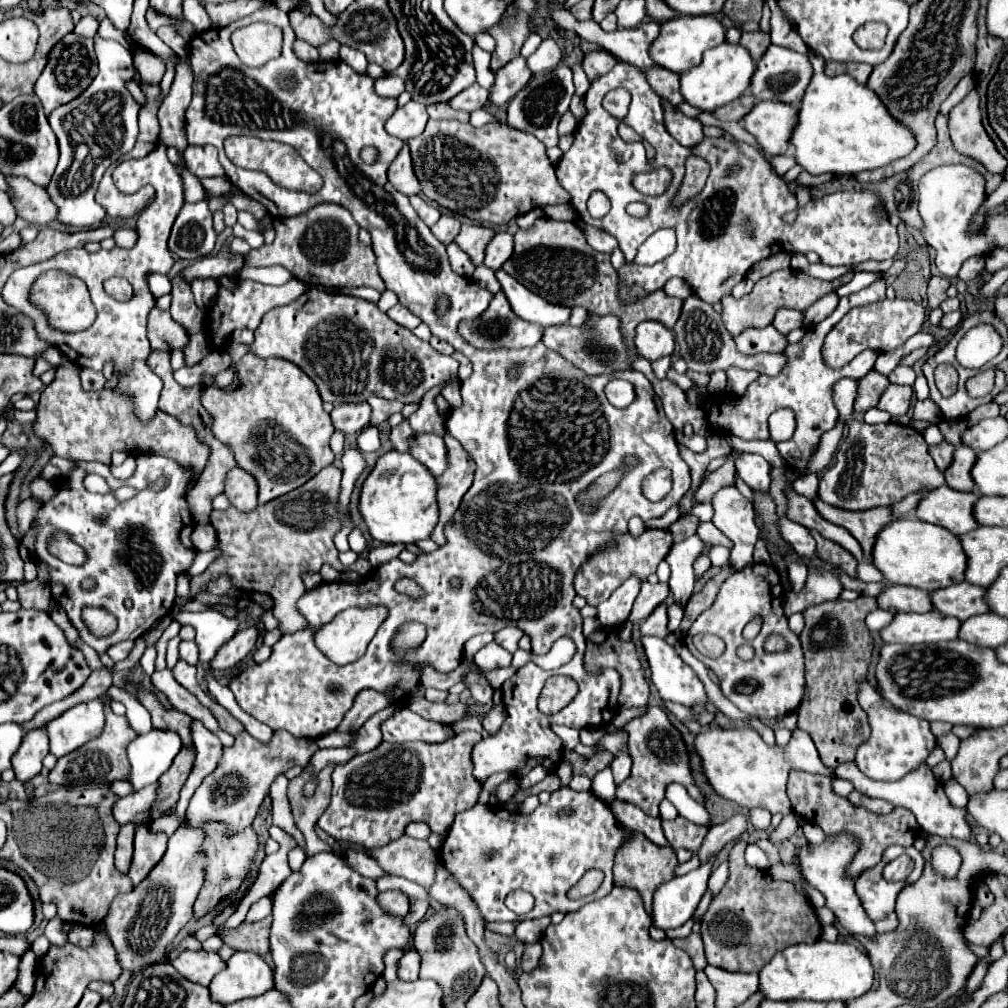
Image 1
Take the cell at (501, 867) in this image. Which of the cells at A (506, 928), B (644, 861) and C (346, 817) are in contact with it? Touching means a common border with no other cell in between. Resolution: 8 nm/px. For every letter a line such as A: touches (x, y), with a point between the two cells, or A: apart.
A: touches (501, 921)
B: touches (615, 851)
C: touches (456, 815)

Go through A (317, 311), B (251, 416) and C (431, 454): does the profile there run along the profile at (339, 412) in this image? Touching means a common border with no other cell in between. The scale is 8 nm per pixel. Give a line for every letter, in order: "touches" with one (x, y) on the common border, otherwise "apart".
A: touches (350, 402)
B: touches (332, 421)
C: apart

